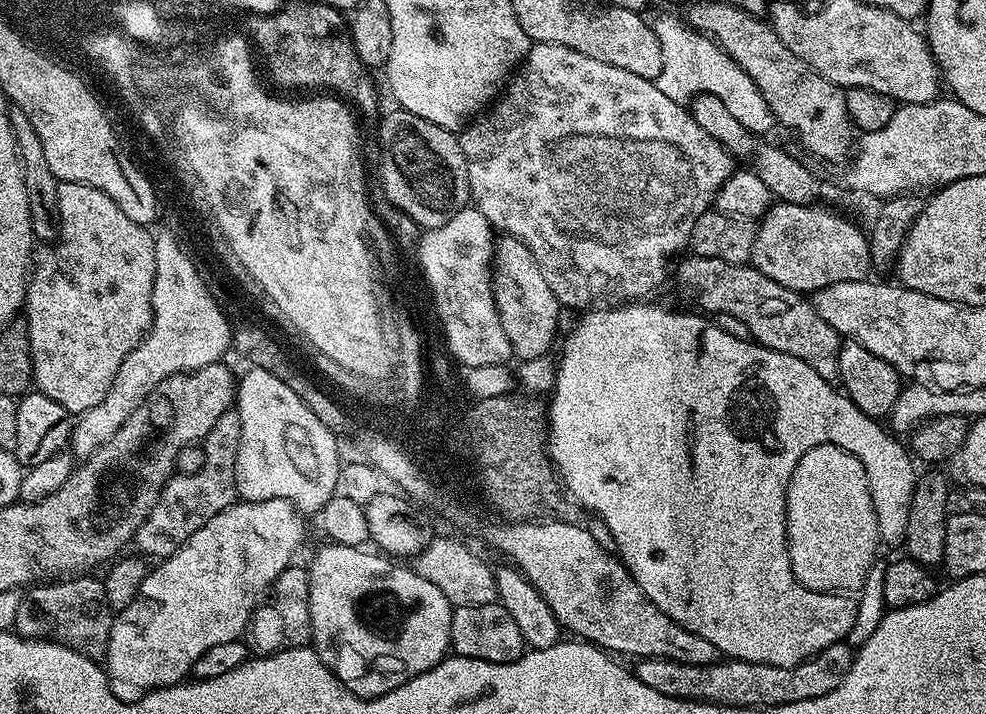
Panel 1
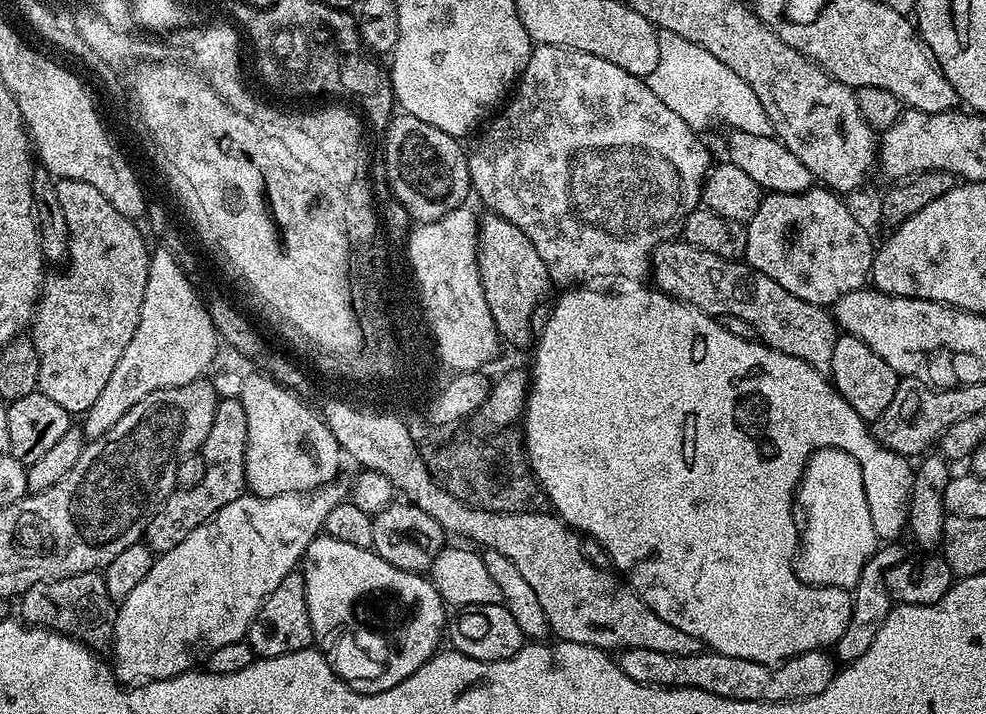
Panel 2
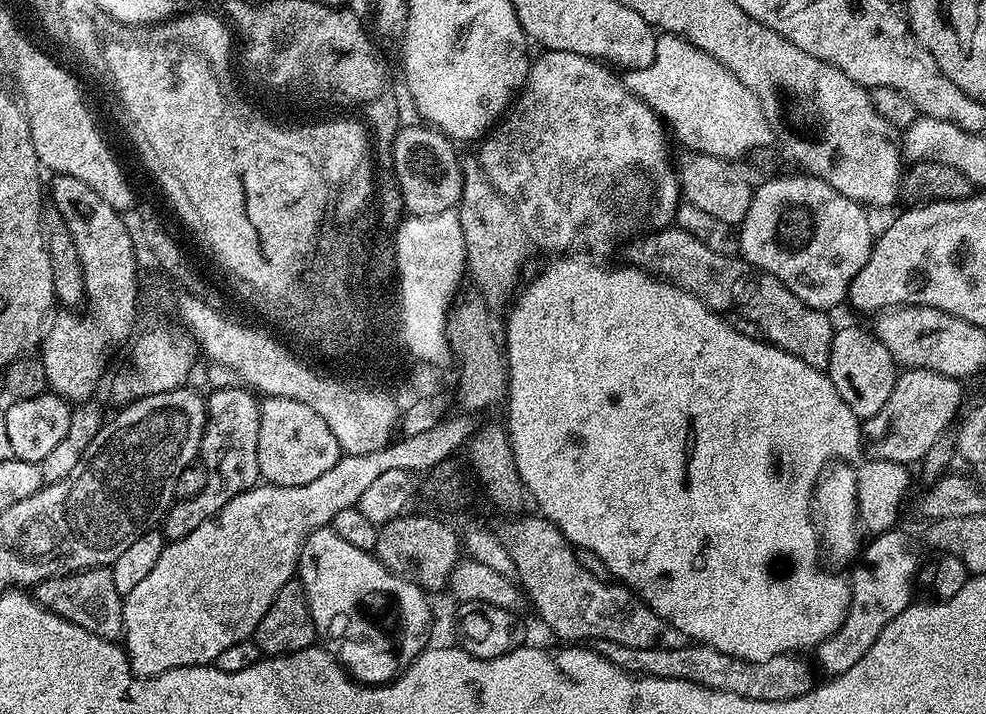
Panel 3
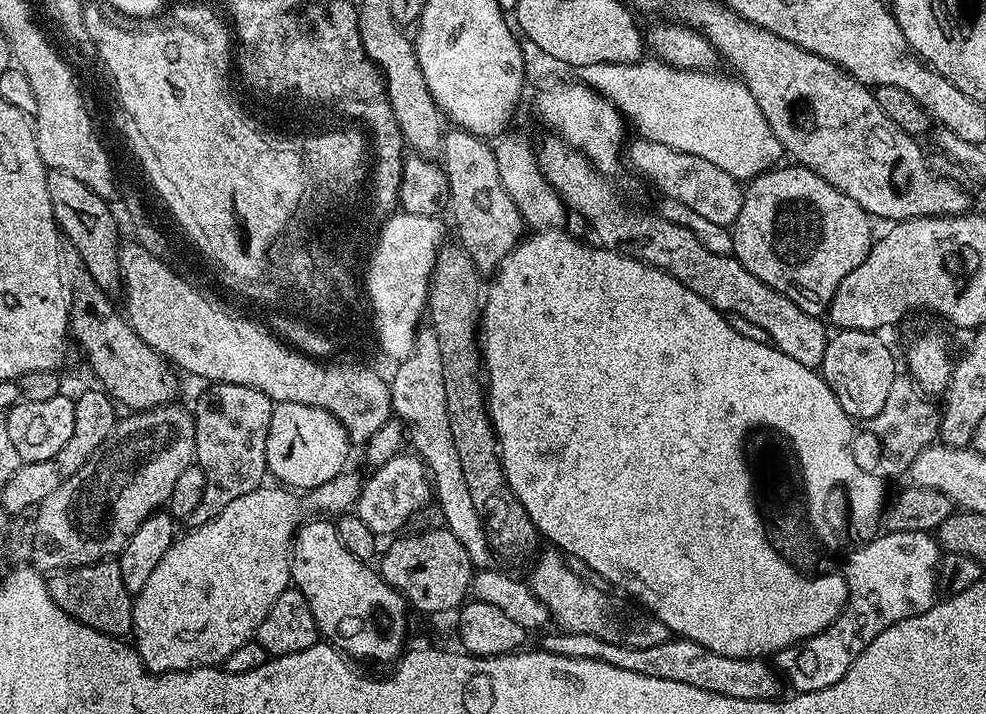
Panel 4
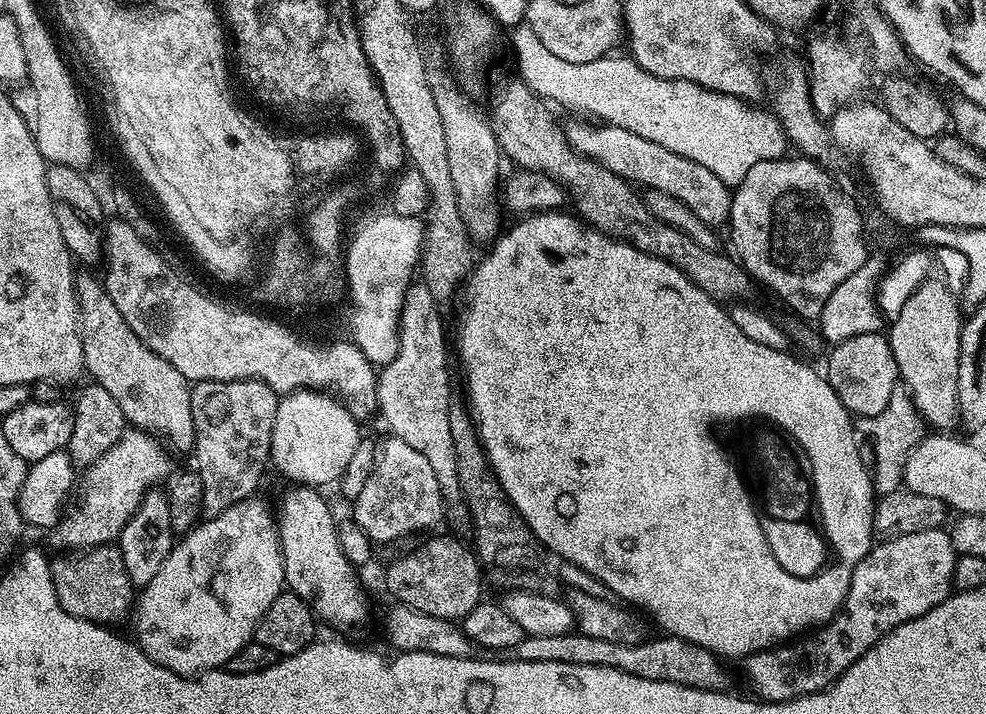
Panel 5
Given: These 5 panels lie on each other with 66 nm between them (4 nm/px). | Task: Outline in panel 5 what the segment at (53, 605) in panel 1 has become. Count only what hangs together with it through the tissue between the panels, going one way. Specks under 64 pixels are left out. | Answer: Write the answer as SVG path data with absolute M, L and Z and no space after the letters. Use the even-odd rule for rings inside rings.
M115 543L64 555L68 556L60 556L57 560L55 557L51 566L54 590L66 614L105 626L116 626L127 616L129 619L134 608L134 586L126 574L126 562L122 562L122 554Z

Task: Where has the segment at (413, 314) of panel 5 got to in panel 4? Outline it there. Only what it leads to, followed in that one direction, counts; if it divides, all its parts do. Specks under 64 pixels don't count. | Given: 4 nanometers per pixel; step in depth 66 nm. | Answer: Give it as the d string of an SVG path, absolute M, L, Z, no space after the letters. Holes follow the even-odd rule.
M424 330L417 335L414 341L415 347L404 360L399 361L397 370L390 376L392 390L393 413L405 425L410 426L410 444L414 447L415 455L424 461L429 473L434 477L434 496L440 499L440 512L444 515L443 527L448 529L462 546L466 546L466 554L470 554L470 562L477 569L488 570L493 567L494 553L488 541L488 529L484 527L484 519L478 514L473 499L470 498L470 489L466 486L466 474L462 474L462 462L458 458L458 450L454 450L454 438L450 430L450 418L448 417L448 399L446 398L446 386L444 385L444 367L442 366L442 354L438 350L438 338L430 330Z

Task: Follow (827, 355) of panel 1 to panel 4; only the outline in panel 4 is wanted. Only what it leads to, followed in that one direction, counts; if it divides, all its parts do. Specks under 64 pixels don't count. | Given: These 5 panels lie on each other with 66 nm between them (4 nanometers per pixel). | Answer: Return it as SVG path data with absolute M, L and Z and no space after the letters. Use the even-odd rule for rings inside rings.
M548 134L540 148L538 144L538 159L549 184L560 193L571 211L573 208L588 219L593 234L597 236L595 239L603 247L661 268L663 272L678 278L682 286L694 290L694 294L710 302L710 306L719 312L740 315L760 326L774 347L794 358L794 362L802 362L802 366L813 370L819 369L830 335L829 329L824 329L825 321L821 317L806 314L806 310L802 310L800 304L790 302L786 294L766 286L766 282L738 263L735 256L710 254L710 250L706 250L706 246L702 246L702 242L698 242L686 226L665 220L655 211L643 212L628 204L619 186L612 181L613 177L601 172L593 161L586 159L578 149L570 147L562 137Z

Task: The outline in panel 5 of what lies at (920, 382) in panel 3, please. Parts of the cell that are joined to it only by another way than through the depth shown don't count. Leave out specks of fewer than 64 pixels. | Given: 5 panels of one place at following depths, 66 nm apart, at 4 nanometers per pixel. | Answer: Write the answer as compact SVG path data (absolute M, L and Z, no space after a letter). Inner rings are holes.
M896 387L894 394L890 394L890 402L886 402L886 410L882 410L882 414L877 416L861 419L858 428L863 435L864 432L868 435L868 440L872 443L870 475L873 489L880 496L898 491L904 478L906 458L910 458L914 446L918 446L926 435L924 419L920 417L920 411L914 406L907 388Z

